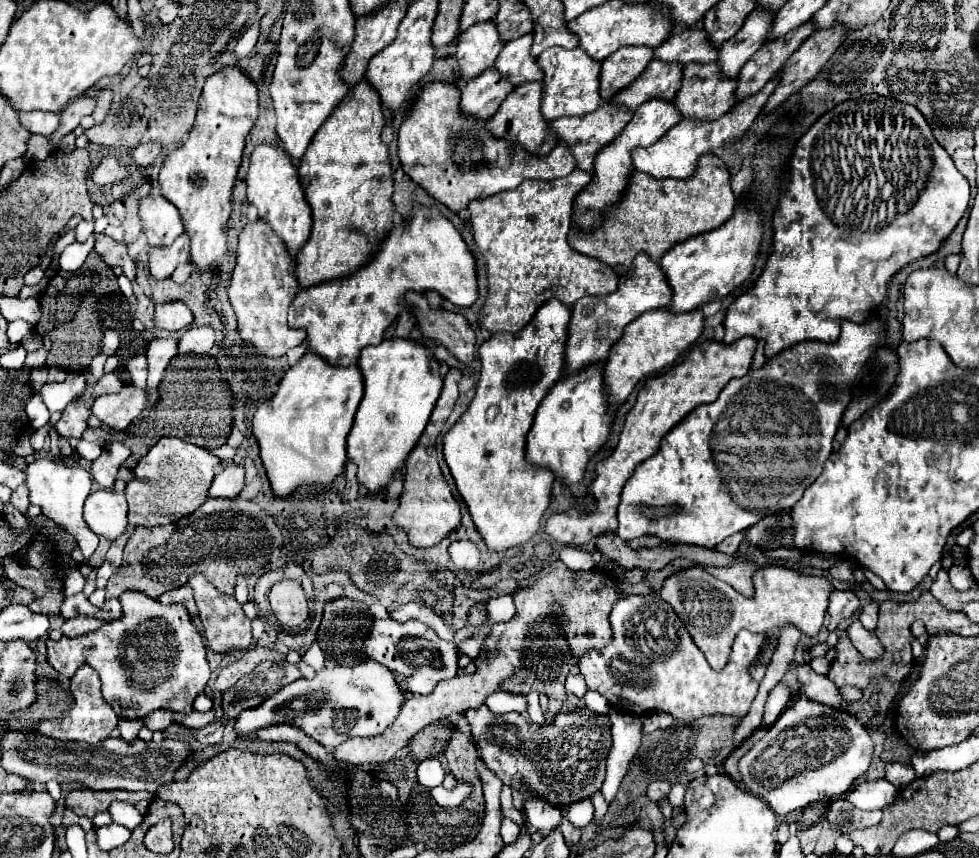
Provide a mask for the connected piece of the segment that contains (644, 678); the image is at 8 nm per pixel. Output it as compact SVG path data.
M658 593L620 599L610 613L610 623L614 641L602 651L588 651L578 667L586 685L604 695L614 709L634 715L664 711L676 721L694 721L706 715L726 715L734 721L746 717L758 691L758 681L752 679L750 667L766 641L762 633L740 631L734 639L730 661L722 671L714 671L680 623L680 617Z

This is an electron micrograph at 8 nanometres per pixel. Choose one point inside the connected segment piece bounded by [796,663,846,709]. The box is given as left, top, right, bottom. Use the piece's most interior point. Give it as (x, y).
(818, 687)

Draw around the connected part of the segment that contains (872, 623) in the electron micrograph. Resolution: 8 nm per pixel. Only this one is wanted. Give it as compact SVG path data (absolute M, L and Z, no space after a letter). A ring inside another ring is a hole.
M868 601L868 603L864 603L864 607L860 609L860 615L858 615L858 619L860 619L860 623L866 627L866 629L870 629L870 631L874 631L874 627L876 627L876 619L878 619L878 609L880 609L880 603L878 601Z

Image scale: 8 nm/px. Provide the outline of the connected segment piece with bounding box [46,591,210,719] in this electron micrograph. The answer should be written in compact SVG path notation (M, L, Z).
M122 593L120 595L120 603L122 603L122 617L120 619L114 619L114 621L106 621L100 629L96 629L94 633L86 633L82 637L74 637L74 639L68 639L68 637L62 637L60 641L52 641L52 639L46 639L46 659L48 663L58 671L62 673L64 677L72 677L74 671L82 665L82 663L88 663L92 669L98 671L100 679L102 679L102 695L104 699L112 705L114 713L120 717L120 719L144 719L146 715L150 715L152 711L156 709L174 709L174 711L190 711L192 709L192 703L196 699L196 695L200 695L210 679L210 667L208 667L208 661L206 661L206 643L204 643L204 637L202 633L198 631L194 619L190 617L190 613L186 613L186 609L182 609L182 605L162 605L158 603L156 599L152 597L146 597L146 593Z

